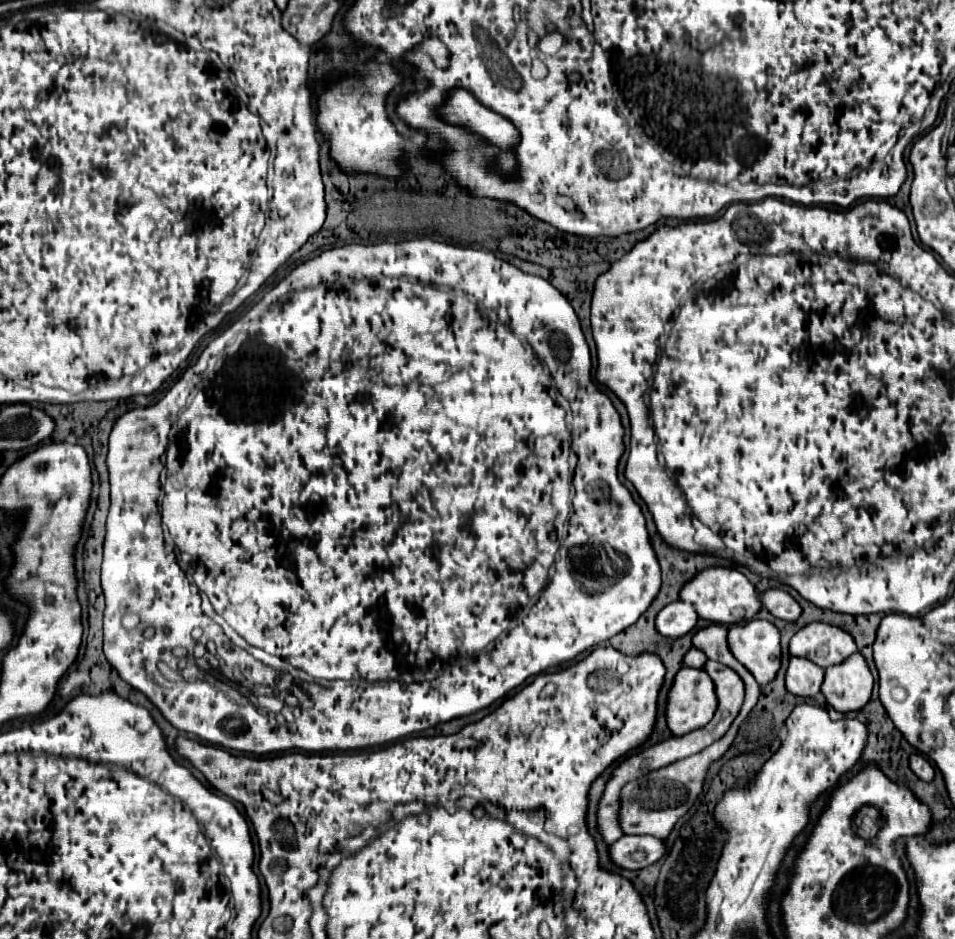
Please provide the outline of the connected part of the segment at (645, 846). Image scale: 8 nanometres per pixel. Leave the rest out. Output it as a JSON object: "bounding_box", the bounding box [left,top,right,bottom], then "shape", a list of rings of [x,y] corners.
{"bounding_box":[610,835,666,869],"shape":[[[624,835],[610,845],[610,857],[624,869],[644,869],[666,855],[666,841],[652,835]]]}

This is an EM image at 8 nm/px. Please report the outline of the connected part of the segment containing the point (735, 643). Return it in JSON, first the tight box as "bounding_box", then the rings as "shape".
{"bounding_box":[728,619,782,685],"shape":[[[752,619],[744,625],[734,625],[728,629],[728,643],[734,657],[754,675],[760,685],[768,685],[782,661],[780,631],[774,623],[764,619]]]}

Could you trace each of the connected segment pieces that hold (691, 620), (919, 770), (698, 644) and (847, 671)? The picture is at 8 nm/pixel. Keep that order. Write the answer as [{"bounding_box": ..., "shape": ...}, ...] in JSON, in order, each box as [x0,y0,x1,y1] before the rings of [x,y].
[{"bounding_box":[656,599,698,639],"shape":[[[682,599],[666,605],[656,617],[656,629],[672,639],[690,633],[696,627],[696,623],[698,623],[698,613],[694,611],[694,605]]]},{"bounding_box":[910,752,935,782],"shape":[[[915,752],[910,757],[910,769],[916,773],[916,777],[922,781],[930,782],[934,778],[935,771],[928,759],[921,753]]]},{"bounding_box":[692,625,726,665],"shape":[[[708,625],[692,637],[692,643],[696,649],[704,651],[708,659],[726,665],[726,629],[724,625]]]},{"bounding_box":[822,653,874,713],"shape":[[[854,653],[842,665],[826,669],[822,693],[826,701],[840,713],[862,709],[872,695],[874,677],[860,653]]]}]

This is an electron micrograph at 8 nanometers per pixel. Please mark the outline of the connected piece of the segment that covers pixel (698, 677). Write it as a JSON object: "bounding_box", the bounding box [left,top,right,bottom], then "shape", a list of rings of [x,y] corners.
{"bounding_box":[666,667,718,735],"shape":[[[682,667],[668,693],[666,721],[668,721],[670,731],[674,735],[686,735],[690,731],[696,731],[698,727],[704,727],[706,723],[710,723],[716,709],[718,709],[718,697],[716,697],[714,681],[710,679],[710,675],[706,675],[704,669]]]}

